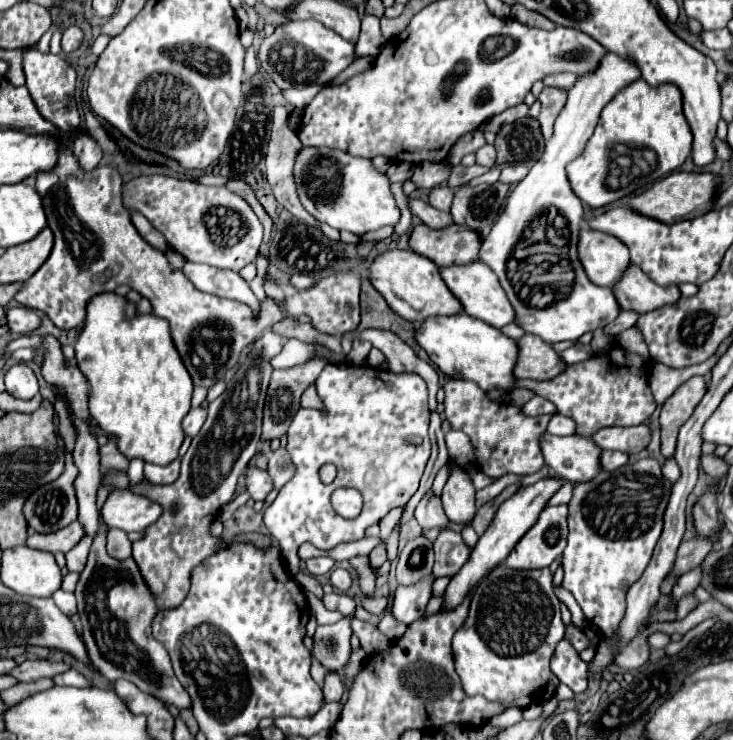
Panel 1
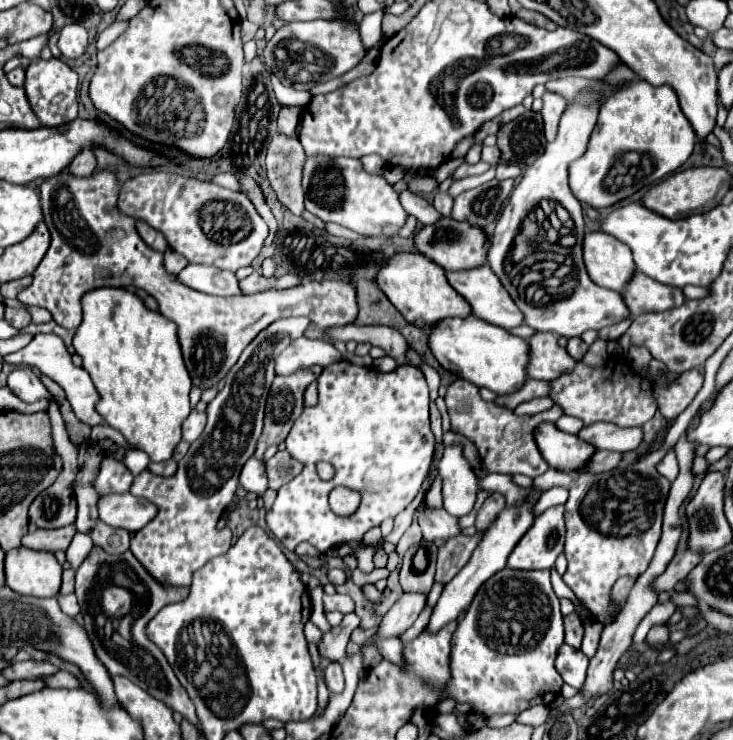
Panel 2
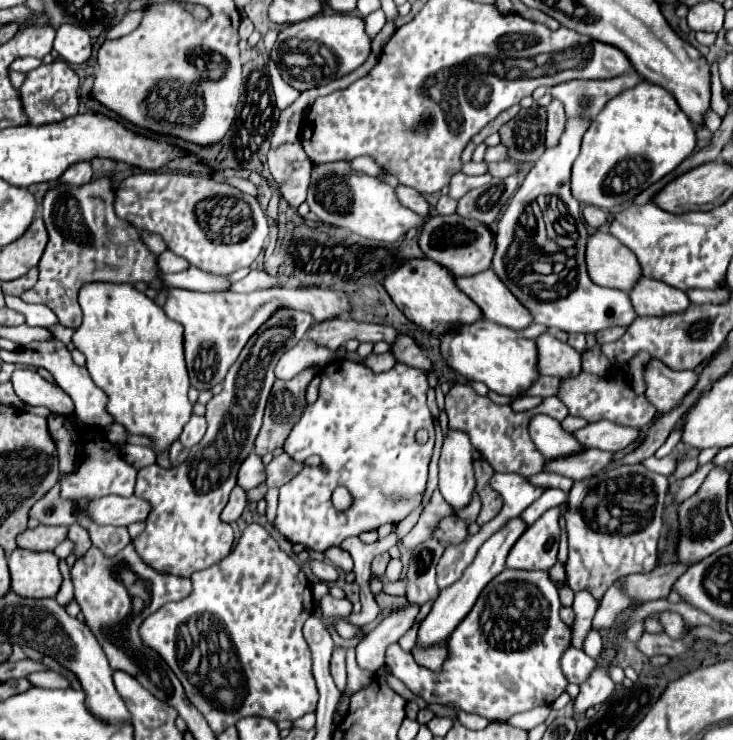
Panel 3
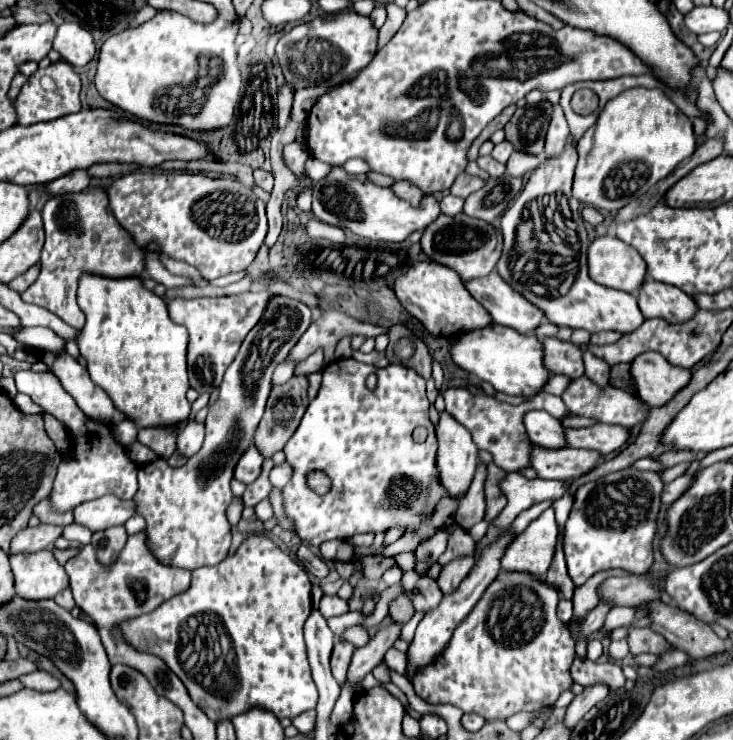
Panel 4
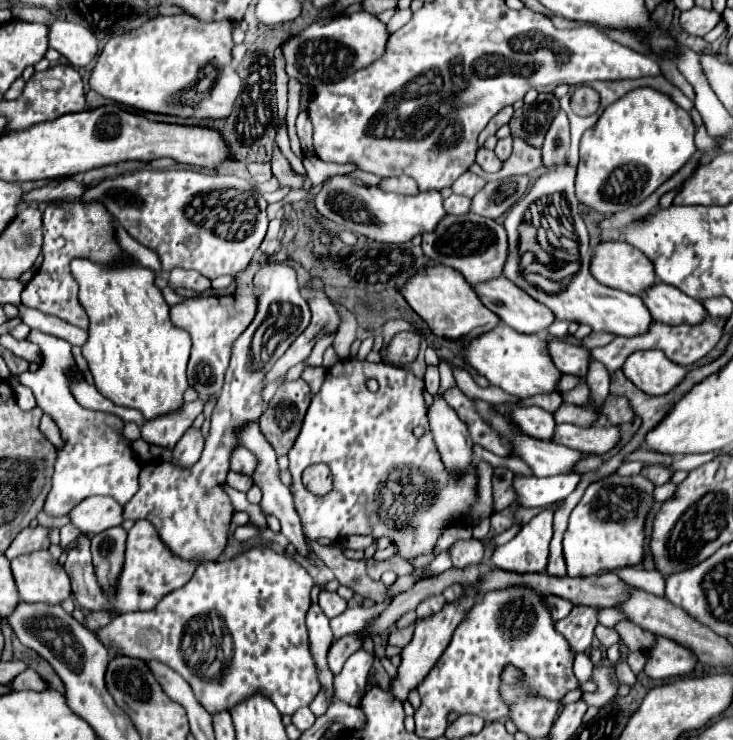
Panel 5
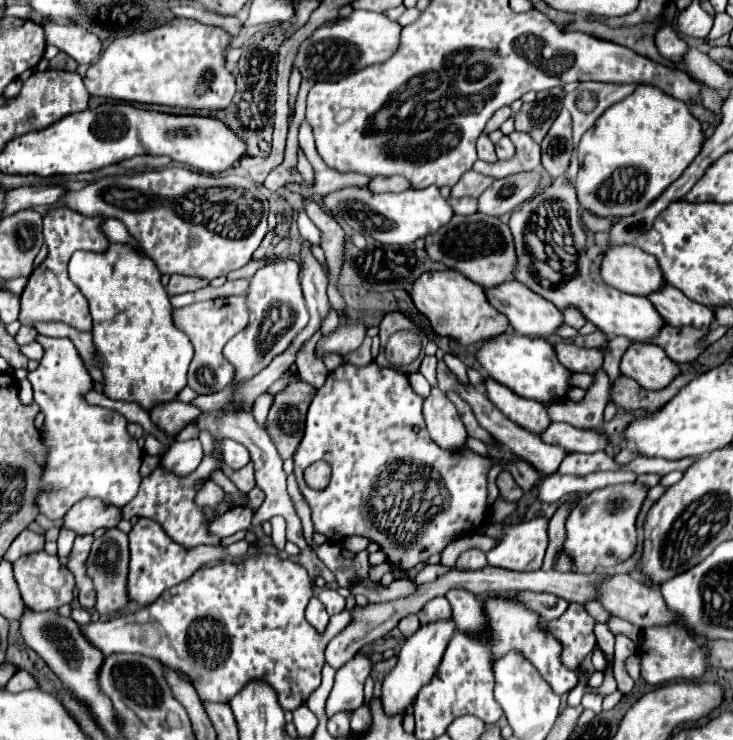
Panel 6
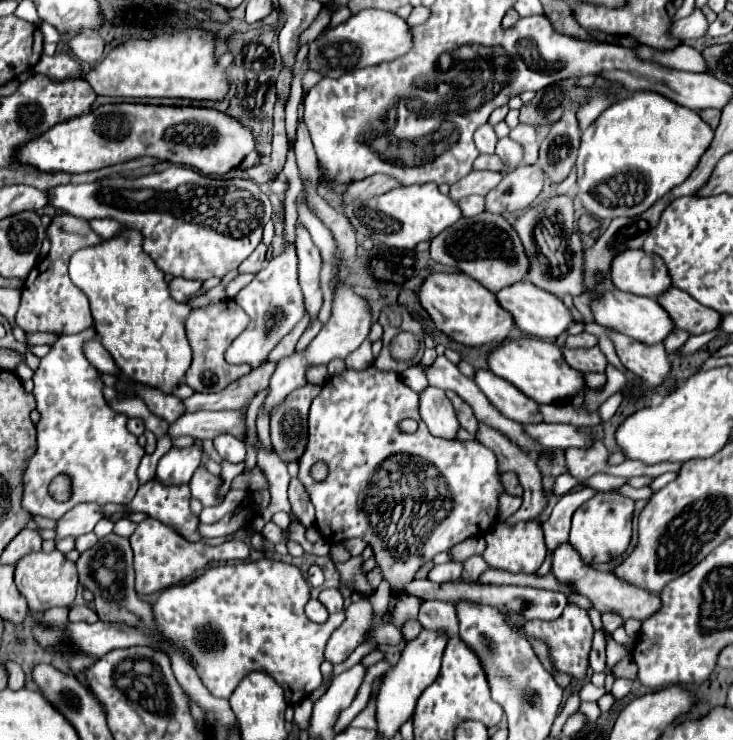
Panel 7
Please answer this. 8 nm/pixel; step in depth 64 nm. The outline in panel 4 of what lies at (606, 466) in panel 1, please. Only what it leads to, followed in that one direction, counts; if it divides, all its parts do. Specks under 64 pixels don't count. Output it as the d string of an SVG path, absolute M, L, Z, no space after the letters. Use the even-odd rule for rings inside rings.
M532 446L532 468L540 478L552 480L574 480L598 466L602 458L596 450L580 450L580 448L560 448L560 450L542 450L540 446Z

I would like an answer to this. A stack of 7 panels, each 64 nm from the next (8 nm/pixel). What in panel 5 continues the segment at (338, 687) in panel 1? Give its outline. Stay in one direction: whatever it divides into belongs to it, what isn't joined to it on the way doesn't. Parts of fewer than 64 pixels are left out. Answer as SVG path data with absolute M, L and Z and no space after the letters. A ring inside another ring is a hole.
M348 634L348 636L344 636L344 638L334 640L334 642L332 642L332 648L330 648L330 652L328 652L330 670L332 670L334 674L340 674L344 662L346 662L356 650L360 650L360 648L362 648L362 642L360 642L358 634L352 634L352 636Z

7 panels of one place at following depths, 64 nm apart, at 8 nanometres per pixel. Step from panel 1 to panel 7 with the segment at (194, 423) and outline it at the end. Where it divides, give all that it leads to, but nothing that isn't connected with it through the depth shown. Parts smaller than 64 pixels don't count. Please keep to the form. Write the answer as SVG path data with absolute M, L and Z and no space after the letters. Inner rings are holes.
M196 444L186 448L170 448L170 452L160 458L156 476L160 476L164 484L188 484L194 470L202 464L200 458L202 452Z

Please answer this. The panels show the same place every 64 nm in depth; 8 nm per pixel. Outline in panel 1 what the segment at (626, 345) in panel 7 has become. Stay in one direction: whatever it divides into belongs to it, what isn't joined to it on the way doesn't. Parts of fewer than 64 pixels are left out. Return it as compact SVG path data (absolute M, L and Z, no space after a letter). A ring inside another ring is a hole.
M694 376L684 382L662 406L660 414L660 452L664 458L672 458L676 450L676 436L680 426L692 416L706 392L702 376Z

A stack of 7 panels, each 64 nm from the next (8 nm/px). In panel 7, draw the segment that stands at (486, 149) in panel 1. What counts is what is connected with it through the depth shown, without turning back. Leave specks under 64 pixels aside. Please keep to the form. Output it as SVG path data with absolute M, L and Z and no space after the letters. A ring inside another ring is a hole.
M508 136L506 138L500 138L498 144L496 144L496 154L500 156L502 162L510 164L510 166L516 166L522 158L522 150L520 146L516 146L516 142L512 142Z

